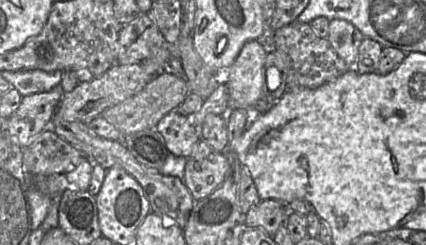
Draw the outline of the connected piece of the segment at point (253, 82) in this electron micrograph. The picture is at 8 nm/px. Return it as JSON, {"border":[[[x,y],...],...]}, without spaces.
{"border":[[[257,40],[244,44],[233,65],[228,69],[226,86],[229,110],[251,110],[259,99],[269,93],[265,81],[267,53]]]}

